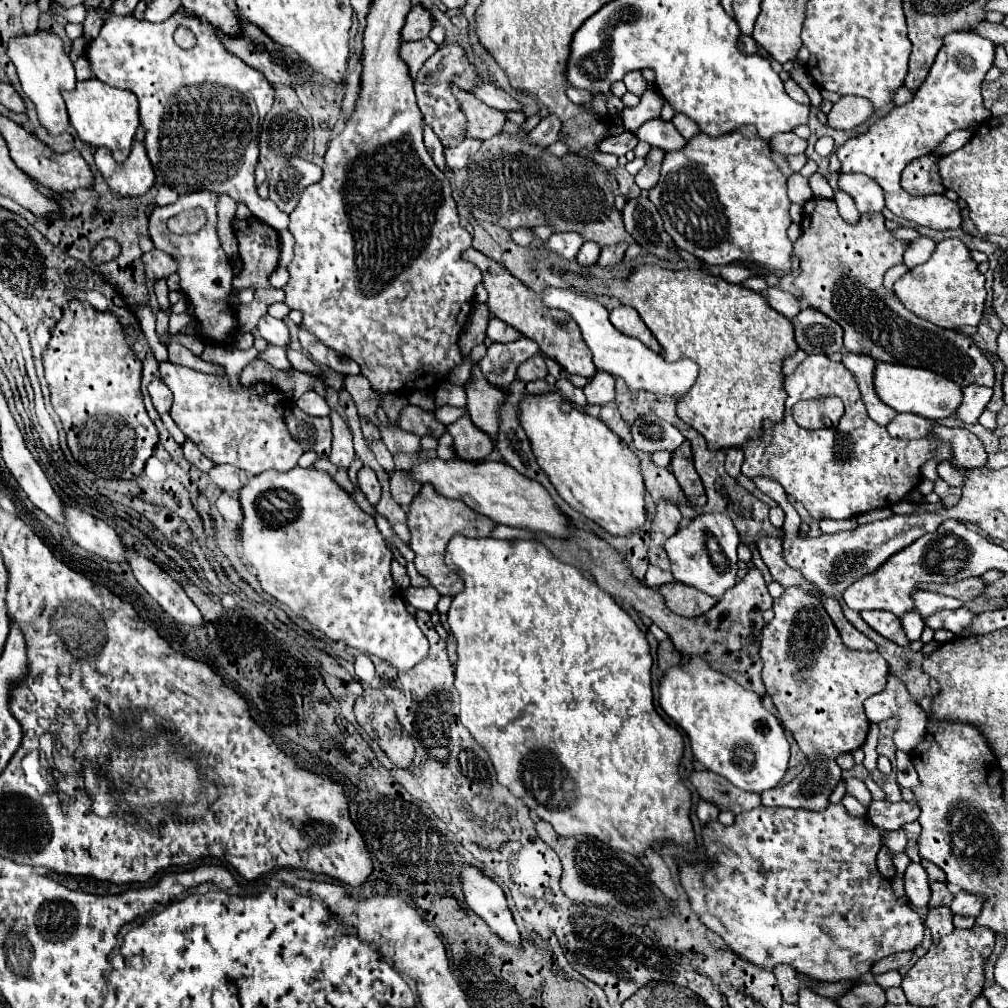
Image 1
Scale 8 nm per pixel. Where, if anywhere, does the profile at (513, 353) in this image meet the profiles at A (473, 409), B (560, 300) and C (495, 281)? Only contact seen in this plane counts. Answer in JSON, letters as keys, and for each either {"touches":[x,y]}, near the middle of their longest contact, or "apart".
{"A":{"touches":[488,380]},"B":"apart","C":{"touches":[533,340]}}

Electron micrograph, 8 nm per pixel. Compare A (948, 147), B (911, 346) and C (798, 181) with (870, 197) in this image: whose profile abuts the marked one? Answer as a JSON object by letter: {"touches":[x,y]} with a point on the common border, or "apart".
{"A":"apart","B":{"touches":[871,213]},"C":"apart"}

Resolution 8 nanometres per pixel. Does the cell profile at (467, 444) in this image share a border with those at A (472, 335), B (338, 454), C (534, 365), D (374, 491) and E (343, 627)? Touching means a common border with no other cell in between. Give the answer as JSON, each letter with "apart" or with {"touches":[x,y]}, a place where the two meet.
{"A":"apart","B":"apart","C":"apart","D":"apart","E":"apart"}

